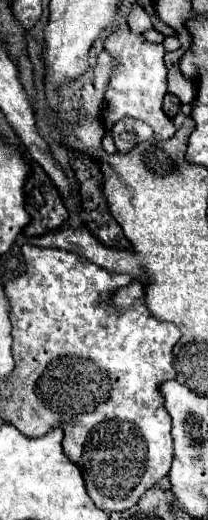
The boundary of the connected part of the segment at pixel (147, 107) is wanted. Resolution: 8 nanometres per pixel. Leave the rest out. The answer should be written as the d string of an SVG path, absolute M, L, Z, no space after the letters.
M120 24L114 34L110 34L104 42L104 50L114 58L114 68L110 74L108 88L104 92L104 104L100 110L100 120L104 124L106 134L110 134L116 120L136 118L152 126L154 134L162 140L174 136L176 128L172 120L162 110L162 100L166 94L166 64L164 64L164 46L148 42L142 34L136 34L128 28L128 24Z

